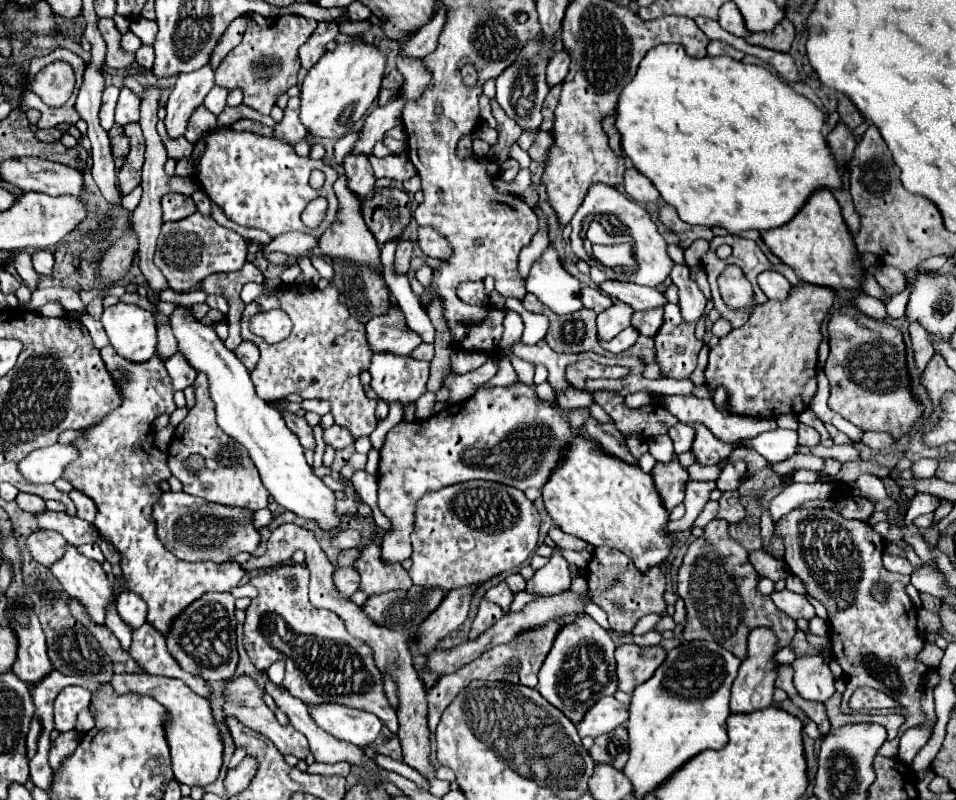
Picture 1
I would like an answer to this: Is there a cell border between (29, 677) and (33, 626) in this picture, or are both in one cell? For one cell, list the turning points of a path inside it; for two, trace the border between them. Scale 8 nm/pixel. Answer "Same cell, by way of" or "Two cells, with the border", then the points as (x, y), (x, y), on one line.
Same cell, by way of (30, 677), (35, 656), (36, 646)

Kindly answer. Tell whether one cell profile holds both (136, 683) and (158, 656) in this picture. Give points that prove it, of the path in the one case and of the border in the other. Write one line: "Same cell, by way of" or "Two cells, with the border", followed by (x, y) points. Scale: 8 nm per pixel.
Two cells, with the border (144, 673), (166, 676), (172, 679), (178, 678), (189, 686), (193, 692), (199, 694), (200, 697), (208, 697)

